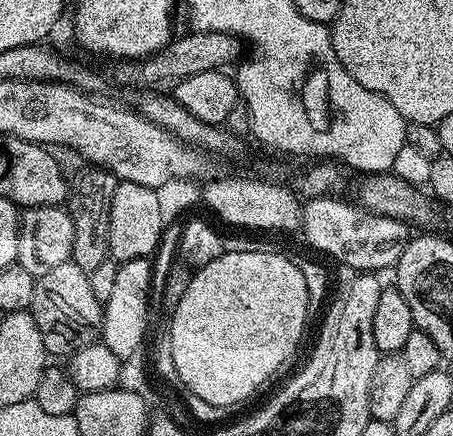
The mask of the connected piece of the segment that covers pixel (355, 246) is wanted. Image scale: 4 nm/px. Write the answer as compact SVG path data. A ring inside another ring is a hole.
M311 197L303 205L301 231L316 250L352 268L354 272L379 272L395 267L410 239L409 225L386 215L376 215L341 197Z

